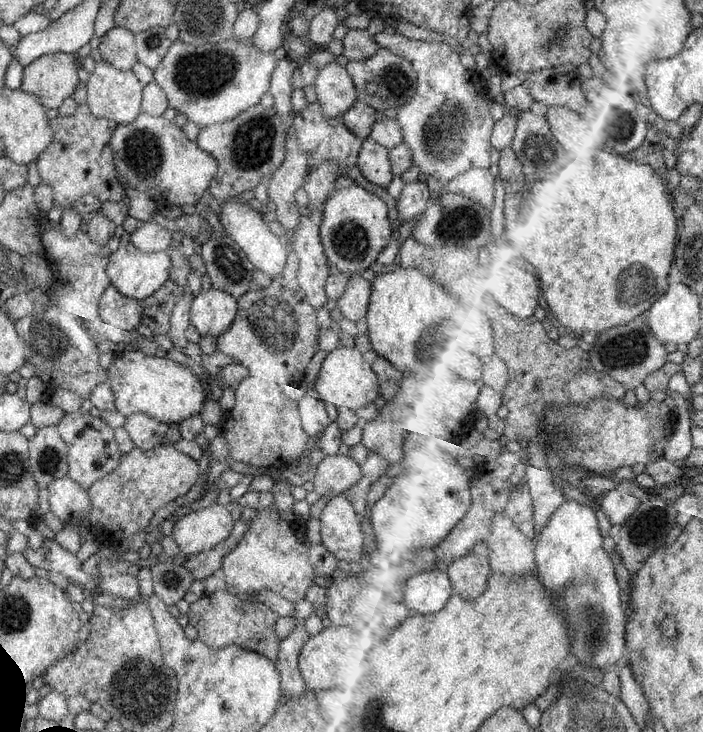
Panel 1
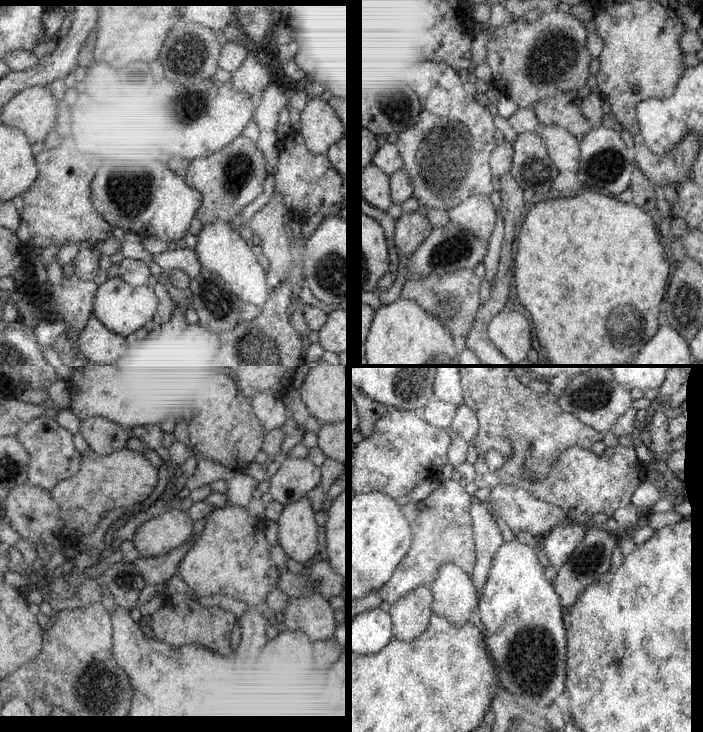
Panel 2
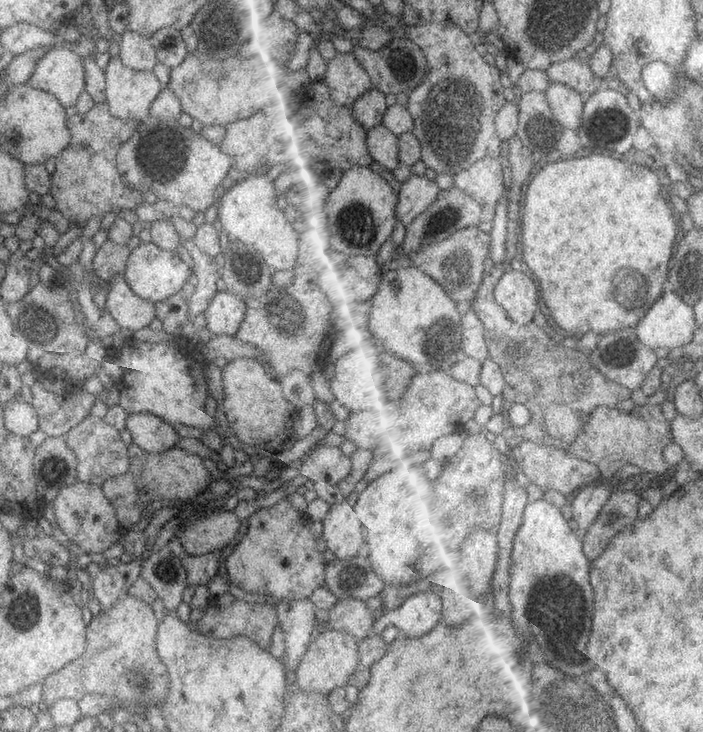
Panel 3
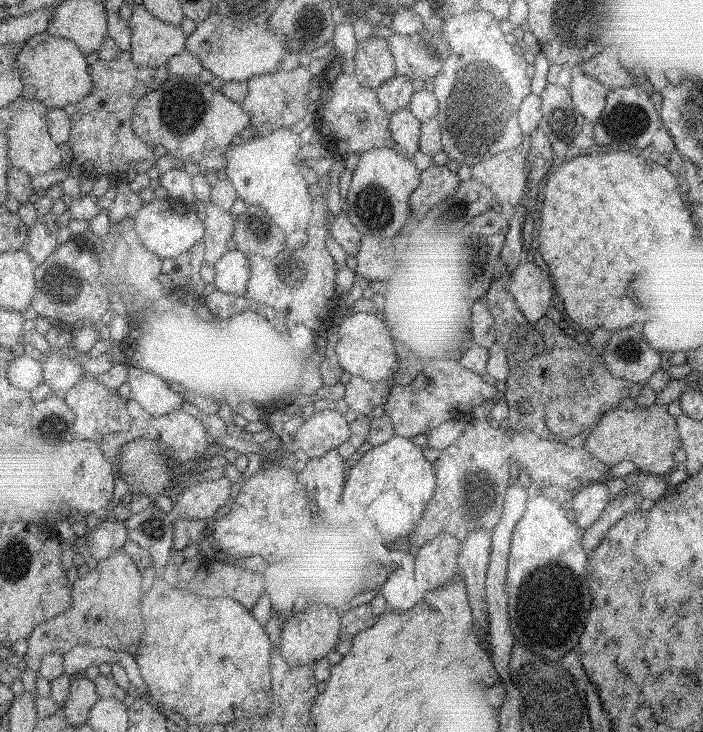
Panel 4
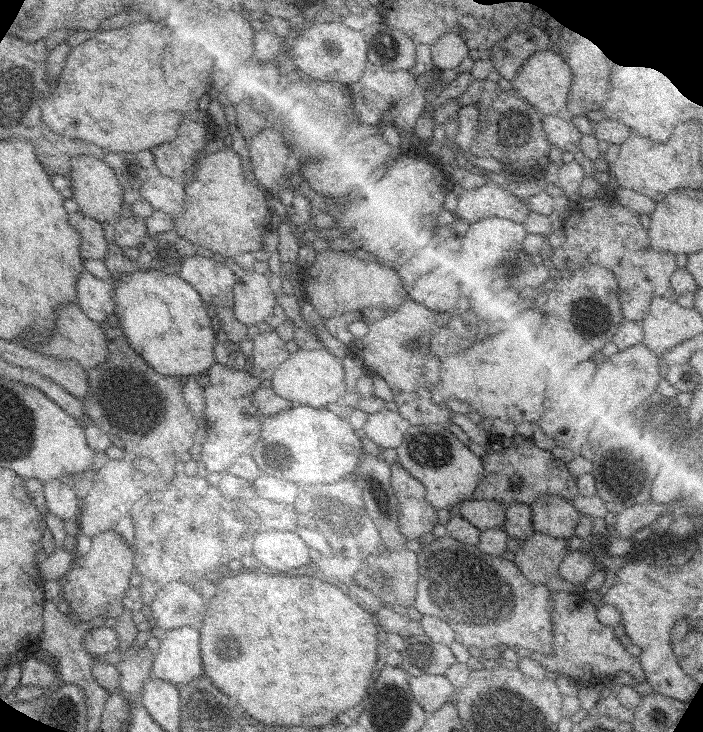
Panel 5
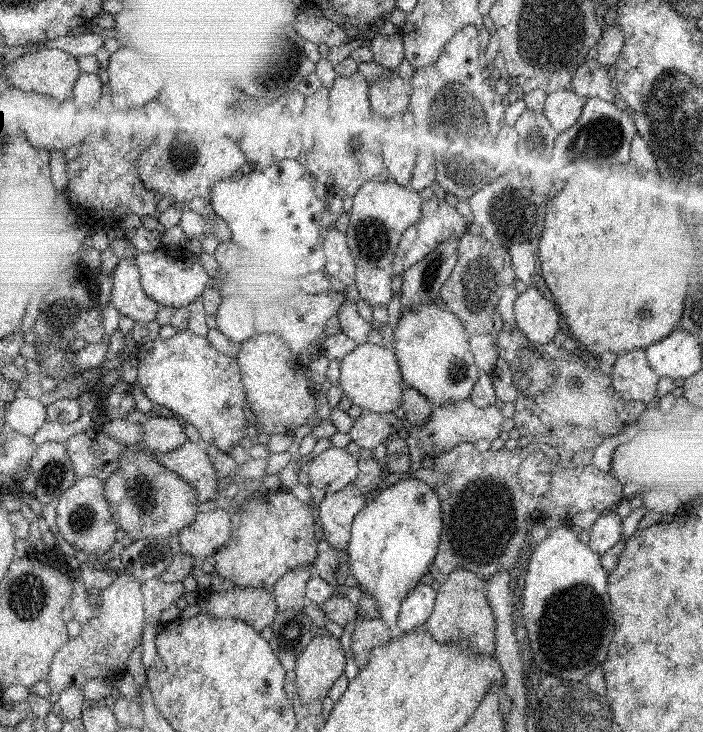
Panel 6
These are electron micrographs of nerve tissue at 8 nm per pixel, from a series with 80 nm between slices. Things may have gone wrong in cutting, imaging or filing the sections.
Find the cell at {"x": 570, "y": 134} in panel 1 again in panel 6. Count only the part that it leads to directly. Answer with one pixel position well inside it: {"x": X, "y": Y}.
{"x": 562, "y": 109}

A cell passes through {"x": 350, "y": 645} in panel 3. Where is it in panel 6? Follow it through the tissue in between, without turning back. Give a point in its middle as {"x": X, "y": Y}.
{"x": 320, "y": 667}

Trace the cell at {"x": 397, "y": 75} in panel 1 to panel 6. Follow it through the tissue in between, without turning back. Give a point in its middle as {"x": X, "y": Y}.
{"x": 390, "y": 98}

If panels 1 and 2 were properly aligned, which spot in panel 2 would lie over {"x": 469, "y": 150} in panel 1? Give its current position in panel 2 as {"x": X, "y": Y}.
{"x": 468, "y": 174}

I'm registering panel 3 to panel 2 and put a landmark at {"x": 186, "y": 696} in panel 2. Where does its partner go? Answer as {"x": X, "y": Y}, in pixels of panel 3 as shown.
{"x": 230, "y": 693}

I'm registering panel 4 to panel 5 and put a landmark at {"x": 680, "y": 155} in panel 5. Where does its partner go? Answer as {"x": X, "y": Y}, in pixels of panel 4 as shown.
{"x": 12, "y": 122}

